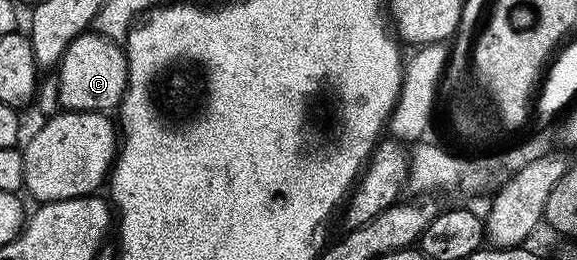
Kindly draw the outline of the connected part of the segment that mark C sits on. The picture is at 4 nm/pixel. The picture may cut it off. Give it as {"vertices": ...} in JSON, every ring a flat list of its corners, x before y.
{"vertices":[[84,33,68,45,58,64,59,107,69,111,111,113,127,94,127,52,116,40,98,33]]}

